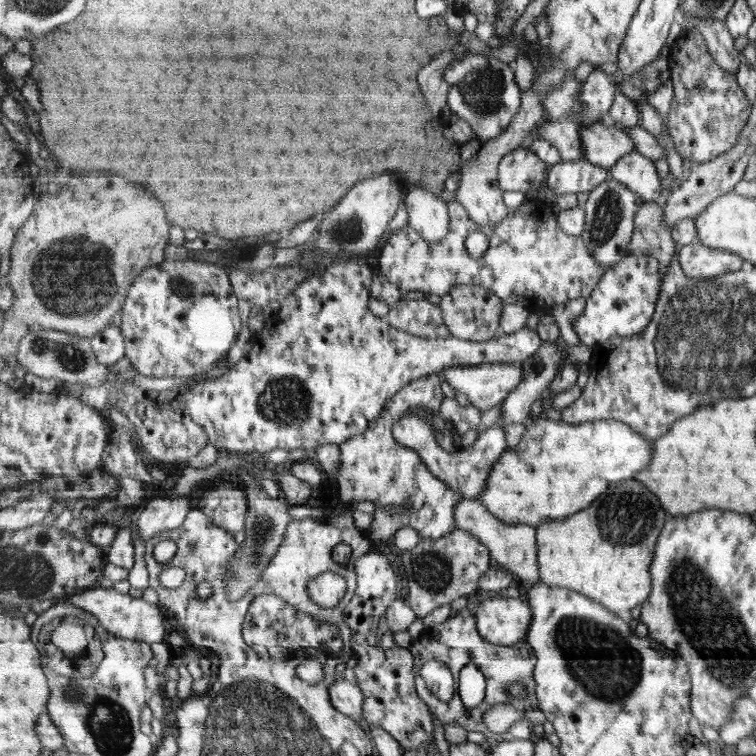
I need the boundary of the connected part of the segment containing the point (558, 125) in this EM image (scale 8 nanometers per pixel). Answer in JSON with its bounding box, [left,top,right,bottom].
[531,119,585,161]

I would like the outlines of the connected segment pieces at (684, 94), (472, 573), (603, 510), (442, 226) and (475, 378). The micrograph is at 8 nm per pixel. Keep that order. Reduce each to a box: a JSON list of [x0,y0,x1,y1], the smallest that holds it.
[[668,32,752,164],[401,528,494,619],[536,479,667,610],[403,186,451,243],[442,363,524,412]]

